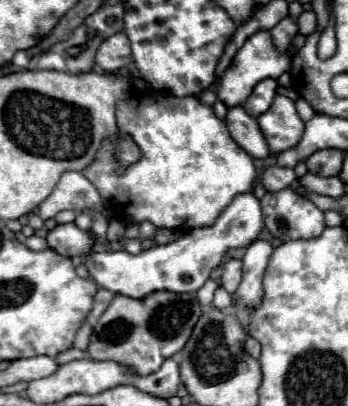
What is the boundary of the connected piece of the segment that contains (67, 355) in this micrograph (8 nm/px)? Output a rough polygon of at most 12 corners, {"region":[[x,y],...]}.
{"region":[[64,350],[56,356],[58,364],[86,358],[84,350]]}

